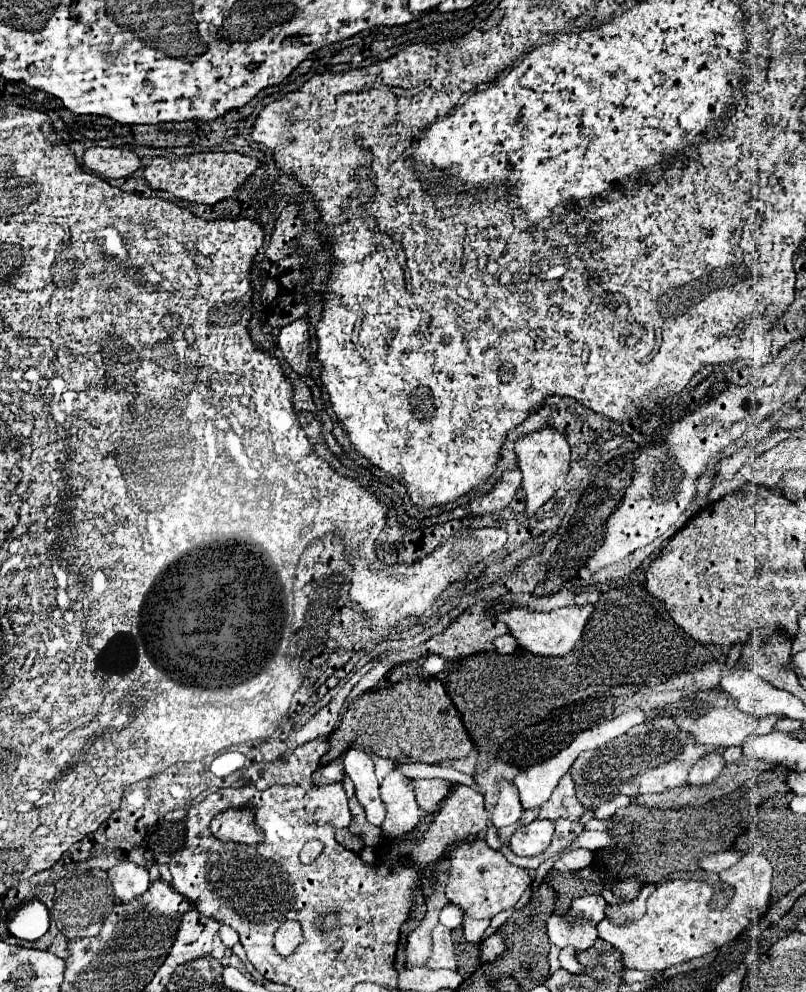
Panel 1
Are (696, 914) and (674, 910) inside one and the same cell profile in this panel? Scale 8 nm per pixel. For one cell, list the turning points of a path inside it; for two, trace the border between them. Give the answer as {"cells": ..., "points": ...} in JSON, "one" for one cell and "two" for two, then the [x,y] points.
{"cells":"one","points":[[685,914]]}

